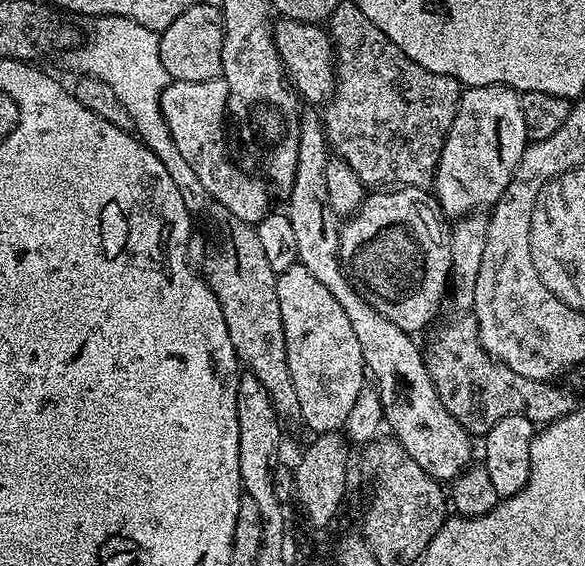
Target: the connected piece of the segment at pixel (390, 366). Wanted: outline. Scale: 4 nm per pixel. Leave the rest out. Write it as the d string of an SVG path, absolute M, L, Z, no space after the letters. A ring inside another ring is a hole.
M313 109L302 110L299 133L299 161L295 161L295 181L287 196L287 214L295 228L299 253L297 262L302 263L307 273L312 273L325 286L343 313L351 321L351 329L363 349L365 366L375 382L375 390L381 394L385 423L392 438L401 443L412 460L442 485L452 484L474 462L474 436L443 405L435 385L431 381L429 364L423 351L417 348L412 334L399 325L387 321L372 302L355 286L344 267L341 266L339 217L331 209L327 198L327 161L331 158L329 140L325 137L322 116Z

